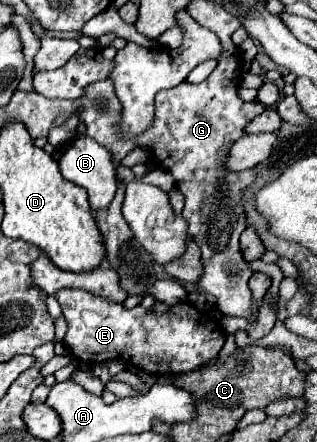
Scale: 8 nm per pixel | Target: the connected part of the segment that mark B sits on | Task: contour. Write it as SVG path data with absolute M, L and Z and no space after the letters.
M76 130L70 132L68 148L60 156L58 166L60 166L60 172L66 180L86 188L92 210L100 210L104 206L110 206L110 202L114 198L114 192L116 192L116 186L118 186L116 174L114 174L114 164L112 164L112 154L104 146L96 144L94 138L90 138L86 134L78 134Z

